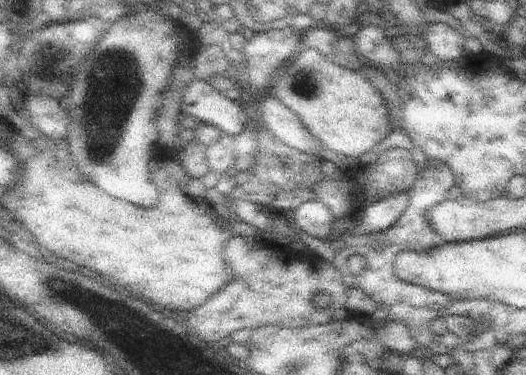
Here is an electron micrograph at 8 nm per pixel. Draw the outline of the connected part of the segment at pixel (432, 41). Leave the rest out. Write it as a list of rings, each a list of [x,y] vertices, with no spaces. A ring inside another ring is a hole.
[[[446,23],[430,24],[423,37],[427,50],[440,60],[455,61],[466,55],[465,38]]]

